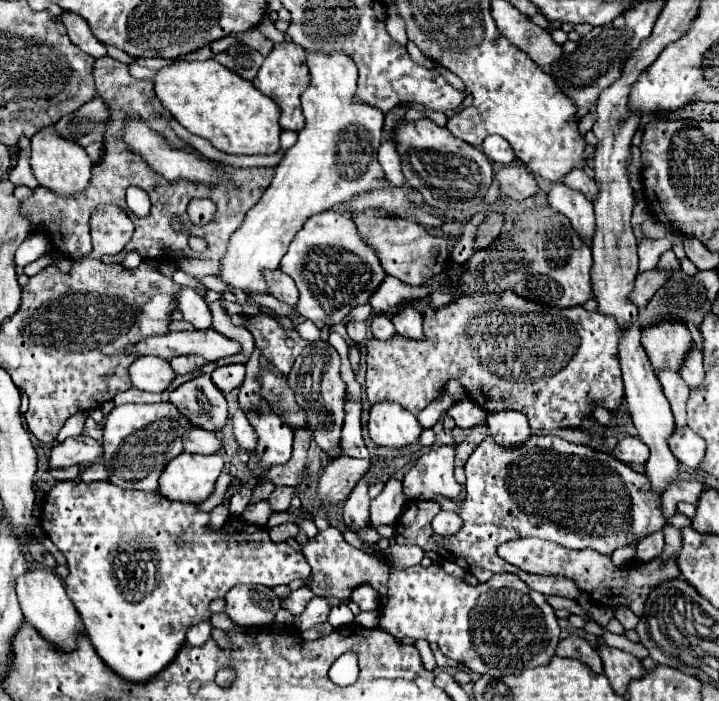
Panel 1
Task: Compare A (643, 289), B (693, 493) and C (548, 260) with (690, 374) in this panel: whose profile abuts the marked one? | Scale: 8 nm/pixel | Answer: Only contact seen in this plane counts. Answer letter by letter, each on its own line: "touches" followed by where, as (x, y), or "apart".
A: apart
B: apart
C: apart

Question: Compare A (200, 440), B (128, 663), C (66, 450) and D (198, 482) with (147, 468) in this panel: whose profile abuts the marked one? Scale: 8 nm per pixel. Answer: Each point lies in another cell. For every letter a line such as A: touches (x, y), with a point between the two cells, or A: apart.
A: touches (183, 438)
B: touches (130, 488)
C: touches (102, 451)
D: touches (164, 468)

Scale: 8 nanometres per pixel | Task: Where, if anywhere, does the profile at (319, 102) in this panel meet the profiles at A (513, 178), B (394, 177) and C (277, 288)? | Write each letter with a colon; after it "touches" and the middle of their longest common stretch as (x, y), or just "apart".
A: apart
B: touches (380, 163)
C: touches (265, 278)

